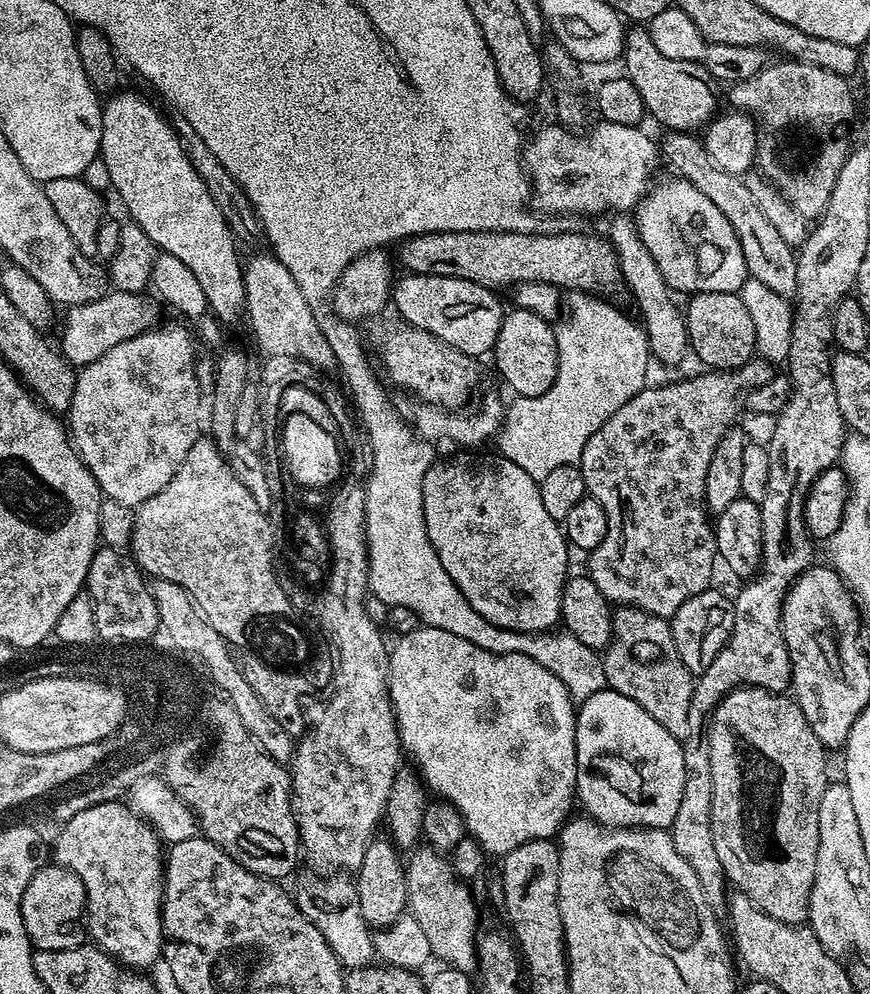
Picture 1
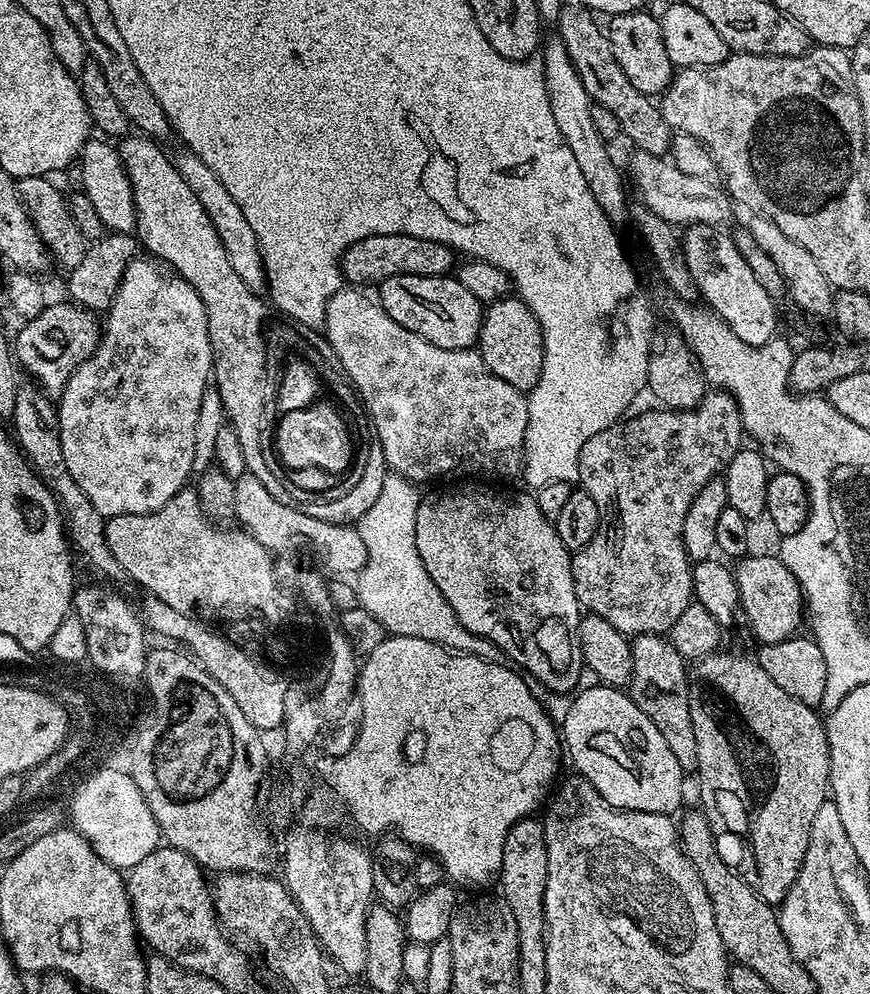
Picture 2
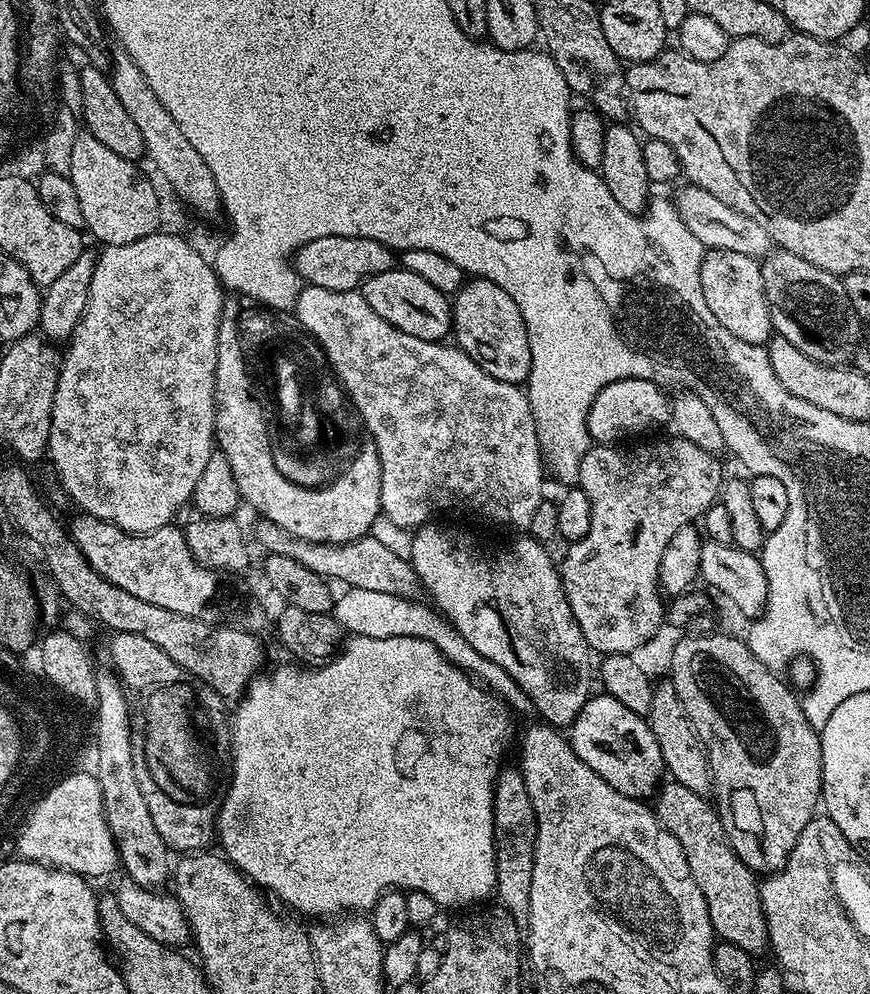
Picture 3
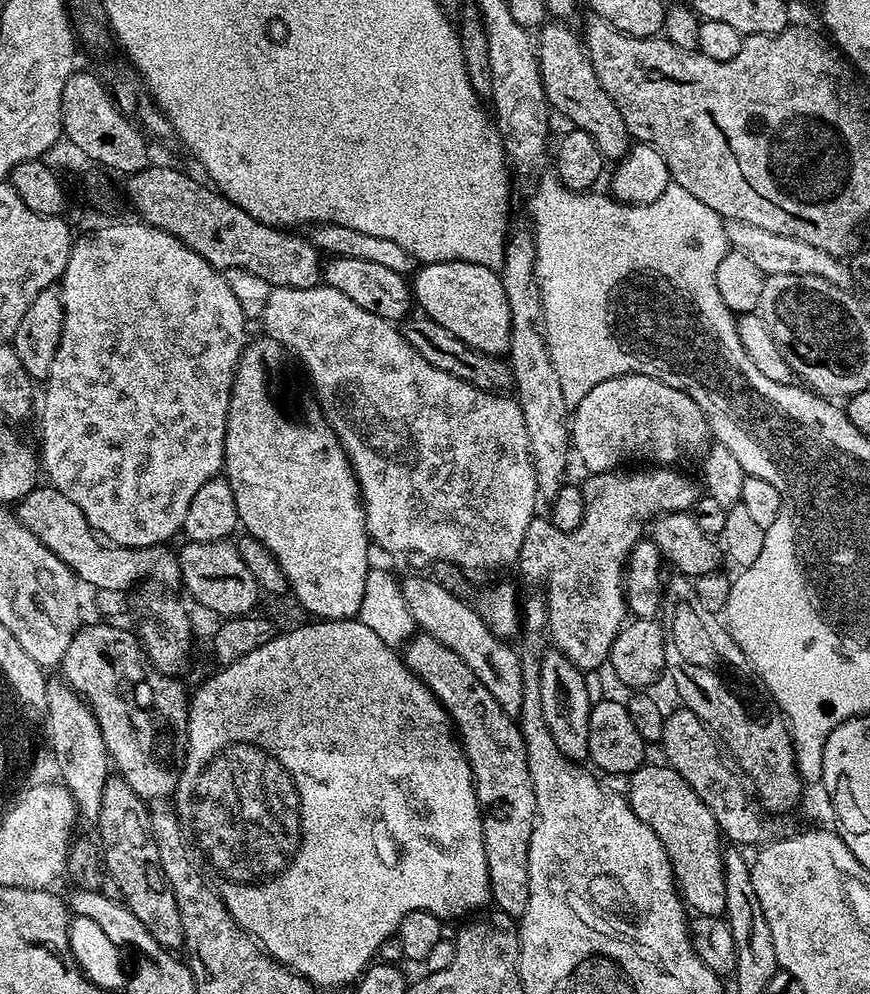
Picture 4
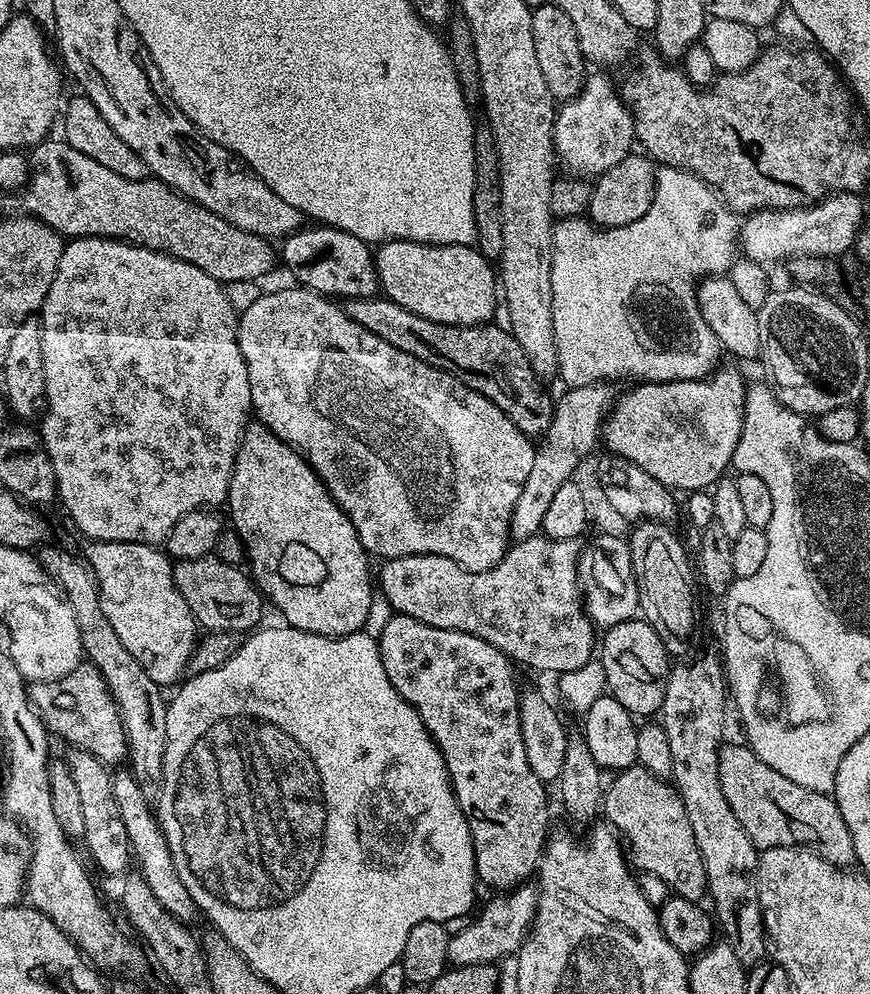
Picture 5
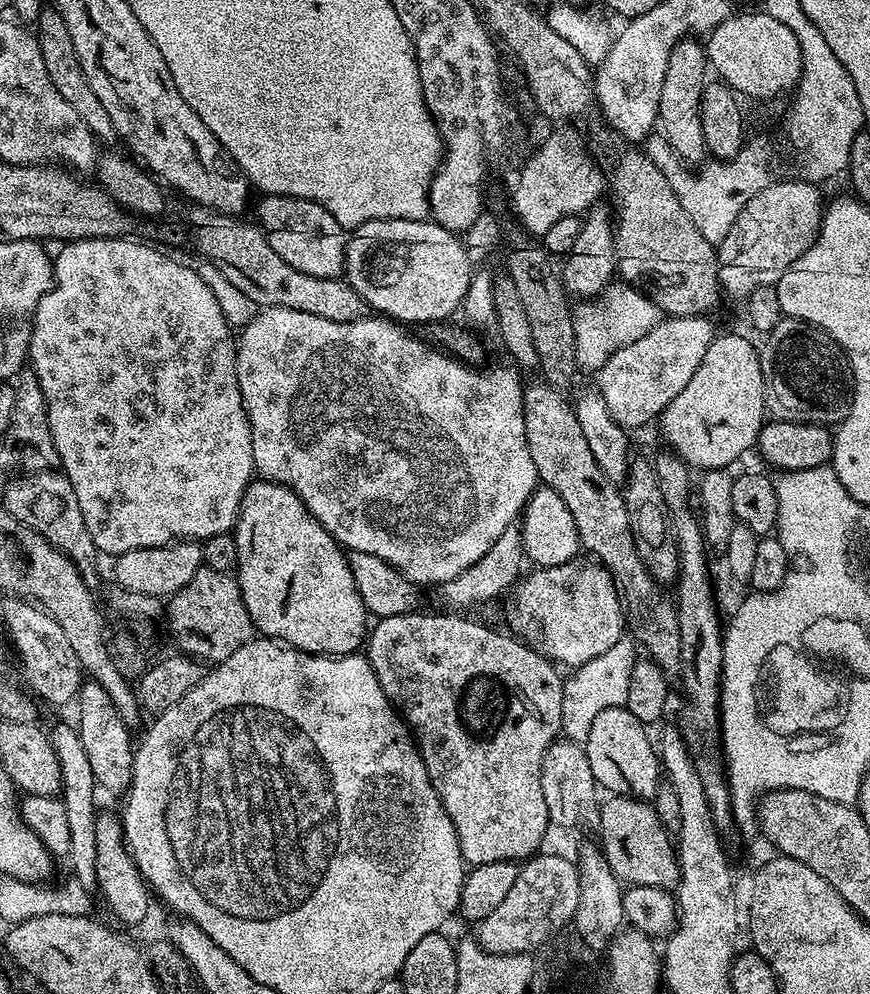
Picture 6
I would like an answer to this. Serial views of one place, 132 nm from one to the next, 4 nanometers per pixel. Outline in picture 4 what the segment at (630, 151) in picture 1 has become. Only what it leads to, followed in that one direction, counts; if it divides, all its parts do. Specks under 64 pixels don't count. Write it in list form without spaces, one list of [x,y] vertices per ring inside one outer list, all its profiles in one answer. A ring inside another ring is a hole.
[[[727,221],[724,225],[726,238],[735,251],[746,254],[754,266],[763,272],[765,277],[778,274],[802,274],[803,276],[821,276],[826,282],[834,282],[834,286],[848,288],[852,284],[849,265],[841,257],[826,254],[826,250],[818,250],[818,246],[810,246],[807,242],[798,242],[798,238],[786,238],[786,234],[773,234],[770,230],[762,230],[762,226],[750,226],[750,222]]]

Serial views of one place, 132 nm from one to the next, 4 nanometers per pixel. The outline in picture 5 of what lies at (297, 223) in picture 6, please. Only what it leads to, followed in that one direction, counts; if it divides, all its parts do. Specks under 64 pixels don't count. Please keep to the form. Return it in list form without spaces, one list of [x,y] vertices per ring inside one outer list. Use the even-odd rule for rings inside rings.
[[[305,226],[282,241],[282,264],[288,267],[289,274],[296,279],[293,281],[311,288],[313,292],[319,292],[321,296],[339,298],[344,302],[377,295],[376,261],[370,245],[341,228],[315,227]]]

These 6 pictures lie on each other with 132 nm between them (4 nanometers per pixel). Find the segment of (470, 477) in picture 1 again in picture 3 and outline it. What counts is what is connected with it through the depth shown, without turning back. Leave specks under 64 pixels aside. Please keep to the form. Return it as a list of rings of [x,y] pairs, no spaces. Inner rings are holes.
[[[436,522],[421,524],[419,528],[415,529],[415,531],[412,532],[412,555],[410,557],[412,561],[412,568],[414,569],[414,571],[416,571],[416,576],[420,579],[421,589],[423,589],[425,593],[428,591],[429,594],[432,595],[433,601],[431,600],[431,603],[435,605],[435,607],[439,609],[441,613],[443,613],[448,623],[458,630],[458,634],[462,634],[462,638],[466,638],[466,642],[470,642],[470,646],[474,646],[476,656],[480,658],[482,658],[482,656],[485,656],[485,658],[488,659],[490,663],[497,664],[497,666],[500,668],[505,668],[505,670],[508,671],[509,678],[512,679],[514,683],[520,684],[521,690],[524,691],[530,699],[532,699],[533,706],[536,707],[538,711],[540,711],[539,719],[551,724],[552,727],[557,730],[564,730],[572,725],[573,722],[575,722],[577,714],[580,713],[582,706],[588,701],[589,695],[593,691],[592,680],[594,684],[594,676],[593,673],[592,676],[590,673],[588,673],[588,656],[590,657],[590,649],[588,643],[586,642],[586,638],[582,634],[582,630],[578,626],[578,622],[574,618],[574,610],[570,610],[570,602],[568,601],[566,594],[564,593],[564,584],[562,583],[562,581],[560,581],[560,570],[557,561],[555,559],[552,561],[551,554],[548,553],[546,549],[544,549],[547,547],[545,547],[545,545],[541,543],[541,541],[537,540],[535,536],[531,534],[520,534],[517,536],[520,537],[518,537],[517,540],[509,546],[509,548],[500,548],[497,550],[497,552],[483,552],[483,550],[480,549],[479,546],[476,545],[475,542],[472,541],[471,538],[468,537],[464,532],[451,532],[451,530],[448,528],[439,528],[439,526],[436,525]]]

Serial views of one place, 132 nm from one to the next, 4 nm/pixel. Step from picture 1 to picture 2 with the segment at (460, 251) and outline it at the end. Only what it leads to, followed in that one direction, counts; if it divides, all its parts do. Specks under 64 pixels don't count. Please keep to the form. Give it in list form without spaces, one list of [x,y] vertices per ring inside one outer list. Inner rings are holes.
[[[374,234],[370,238],[362,238],[362,242],[354,242],[354,246],[345,250],[340,257],[340,271],[349,285],[375,285],[395,276],[447,276],[457,260],[457,253],[442,242],[430,242],[410,234]]]

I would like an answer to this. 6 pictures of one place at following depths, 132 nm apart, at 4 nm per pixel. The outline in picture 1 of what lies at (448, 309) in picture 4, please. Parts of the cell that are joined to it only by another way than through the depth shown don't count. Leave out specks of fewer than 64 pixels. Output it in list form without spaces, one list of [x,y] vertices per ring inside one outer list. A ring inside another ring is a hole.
[[[513,307],[505,315],[498,330],[494,357],[500,376],[513,388],[516,396],[537,396],[546,394],[554,386],[558,374],[558,346],[556,329],[549,321],[530,314],[530,310]]]

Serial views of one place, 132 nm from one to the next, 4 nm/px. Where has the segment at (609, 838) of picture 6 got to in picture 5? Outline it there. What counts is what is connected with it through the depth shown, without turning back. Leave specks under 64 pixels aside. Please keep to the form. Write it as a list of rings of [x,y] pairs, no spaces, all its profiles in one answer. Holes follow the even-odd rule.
[[[642,765],[619,769],[612,781],[607,781],[602,801],[602,816],[626,845],[626,855],[633,869],[645,868],[657,876],[675,895],[697,902],[705,899],[708,890],[706,866],[694,842],[686,806],[667,779],[654,775]]]

